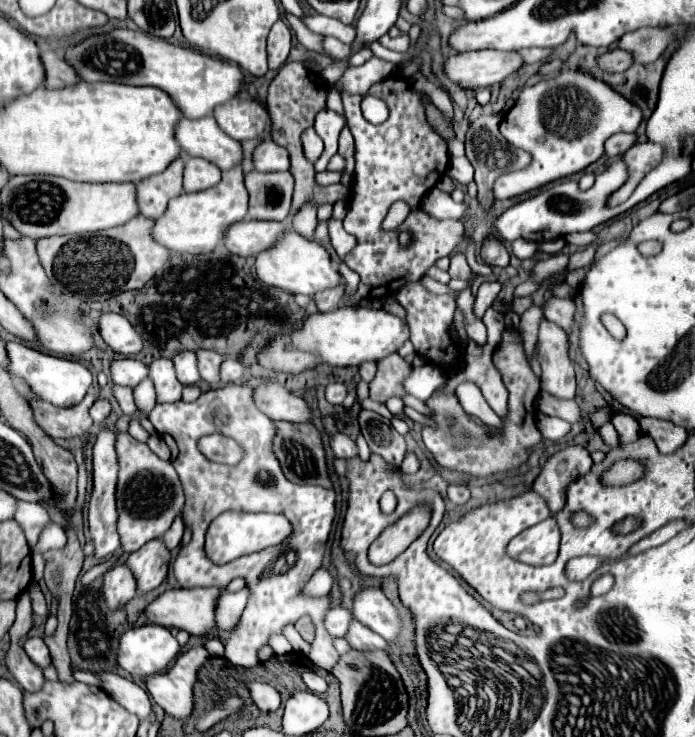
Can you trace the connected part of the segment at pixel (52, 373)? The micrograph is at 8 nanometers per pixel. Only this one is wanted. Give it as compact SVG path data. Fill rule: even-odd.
M6 342L6 354L10 358L8 372L12 376L24 380L40 400L46 400L54 406L66 406L68 408L68 406L78 404L92 386L92 374L80 362L58 358L52 354L44 354L40 350L34 350L34 348L22 344L22 342Z

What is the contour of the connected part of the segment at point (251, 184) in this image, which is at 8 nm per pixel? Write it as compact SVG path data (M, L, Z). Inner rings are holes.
M256 170L244 176L248 190L248 218L252 220L286 220L292 204L294 180L290 172L260 174Z

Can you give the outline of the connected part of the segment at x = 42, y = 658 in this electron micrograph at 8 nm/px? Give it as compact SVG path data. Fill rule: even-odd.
M38 636L26 638L26 640L24 640L24 650L26 650L26 654L28 654L40 668L50 666L50 662L52 662L50 650L48 650L48 646L44 644L42 638L38 638Z

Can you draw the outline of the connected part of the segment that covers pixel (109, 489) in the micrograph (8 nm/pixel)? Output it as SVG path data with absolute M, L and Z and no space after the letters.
M100 432L98 440L94 444L94 488L88 502L88 526L90 536L94 542L94 558L102 560L106 556L112 556L114 550L120 546L118 532L116 532L116 472L118 472L118 460L114 450L116 434L114 432Z

